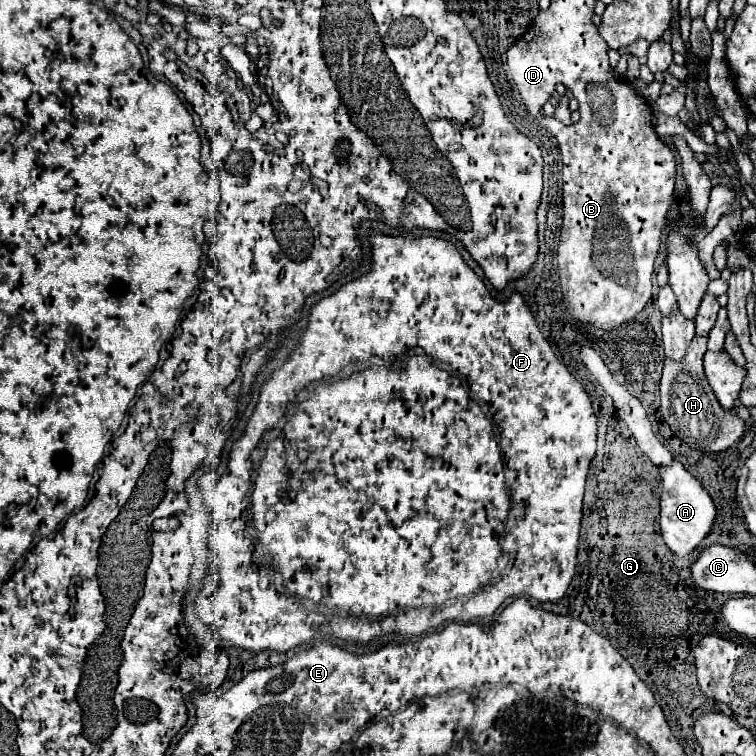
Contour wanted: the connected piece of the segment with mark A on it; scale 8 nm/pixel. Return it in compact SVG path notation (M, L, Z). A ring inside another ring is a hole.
M674 459L672 465L658 467L662 477L662 493L660 493L660 531L670 547L670 551L678 557L686 557L692 549L702 547L702 539L712 531L712 523L716 517L716 507L708 495L708 491L700 485L700 481L684 469L684 465Z

